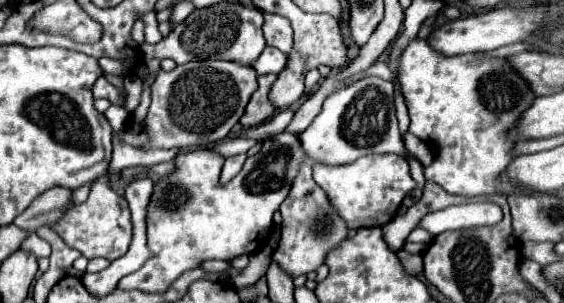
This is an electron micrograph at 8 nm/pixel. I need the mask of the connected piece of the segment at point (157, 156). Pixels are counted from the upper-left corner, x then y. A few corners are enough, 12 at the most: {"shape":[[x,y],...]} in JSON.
{"shape":[[127,145],[113,147],[115,173],[137,165],[175,161],[179,149],[139,151]]}

